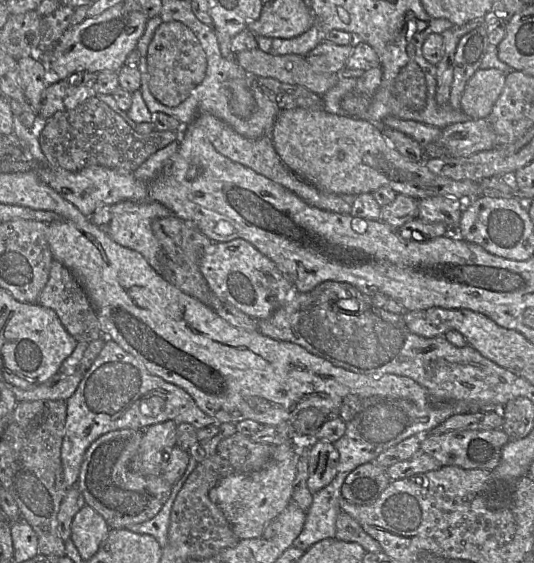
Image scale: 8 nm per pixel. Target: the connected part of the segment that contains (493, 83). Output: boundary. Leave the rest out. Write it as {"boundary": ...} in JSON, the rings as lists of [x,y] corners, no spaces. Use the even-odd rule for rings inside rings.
{"boundary":[[[495,68],[476,70],[465,85],[460,110],[471,120],[486,119],[504,88],[506,76]]]}

